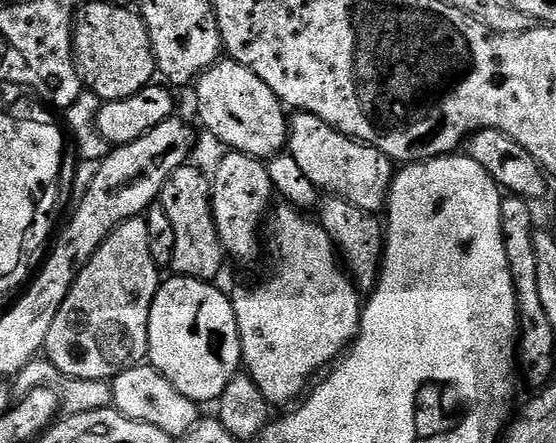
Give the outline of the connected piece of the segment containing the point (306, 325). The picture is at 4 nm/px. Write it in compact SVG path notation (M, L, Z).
M285 203L279 206L264 222L264 253L274 257L270 261L270 274L259 285L232 293L244 371L260 387L260 395L264 395L271 407L297 402L315 378L350 348L358 336L364 308L360 290L351 283L328 231L311 214L309 217L309 212Z

